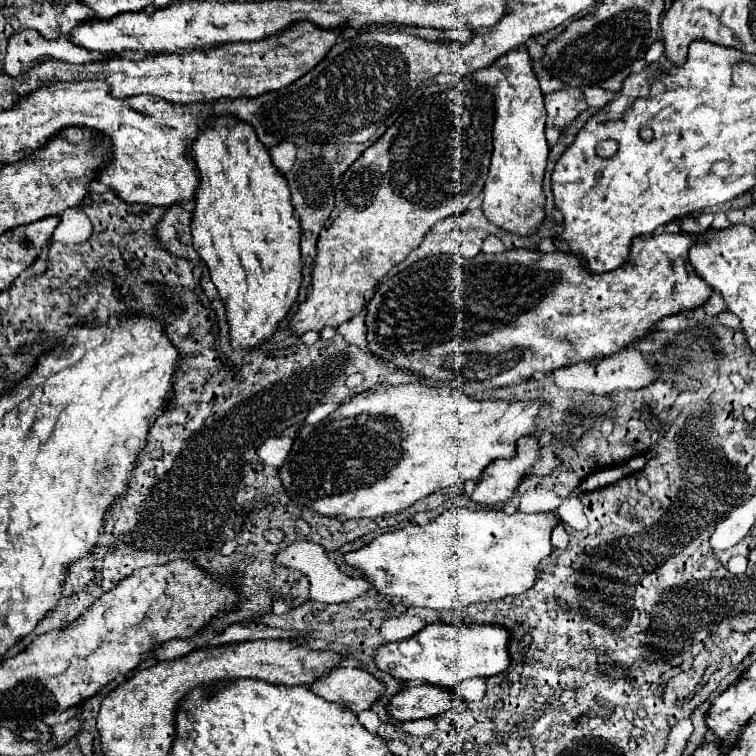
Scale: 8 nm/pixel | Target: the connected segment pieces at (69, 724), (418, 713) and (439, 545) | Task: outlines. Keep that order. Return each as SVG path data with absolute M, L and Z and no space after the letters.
M71 718L65 724L55 724L53 726L53 740L57 742L57 746L63 746L65 742L69 742L75 736L77 730L79 730L79 720L77 718Z
M411 686L397 692L389 706L387 714L395 720L421 720L433 718L451 708L451 704L459 700L453 690L437 690L437 686Z
M451 508L429 524L411 524L395 532L377 536L371 544L343 556L345 564L361 570L375 594L383 598L399 598L403 606L419 606L431 610L461 610L469 604L501 600L529 590L535 584L537 564L551 554L551 530L559 524L555 512L545 514L507 514L503 510L469 510Z

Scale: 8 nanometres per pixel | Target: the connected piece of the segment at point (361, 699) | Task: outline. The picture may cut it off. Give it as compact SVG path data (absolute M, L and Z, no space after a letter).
M337 666L317 678L311 684L311 690L321 698L337 702L357 714L367 710L383 694L385 688L361 668Z

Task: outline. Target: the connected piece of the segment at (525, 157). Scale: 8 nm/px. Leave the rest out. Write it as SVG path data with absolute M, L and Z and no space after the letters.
M521 44L515 50L497 58L489 68L477 70L466 77L467 82L485 86L495 98L495 124L493 124L493 156L483 188L485 216L515 234L531 234L541 224L545 212L543 174L547 166L549 146L545 140L545 104L539 80L531 70L531 58Z

